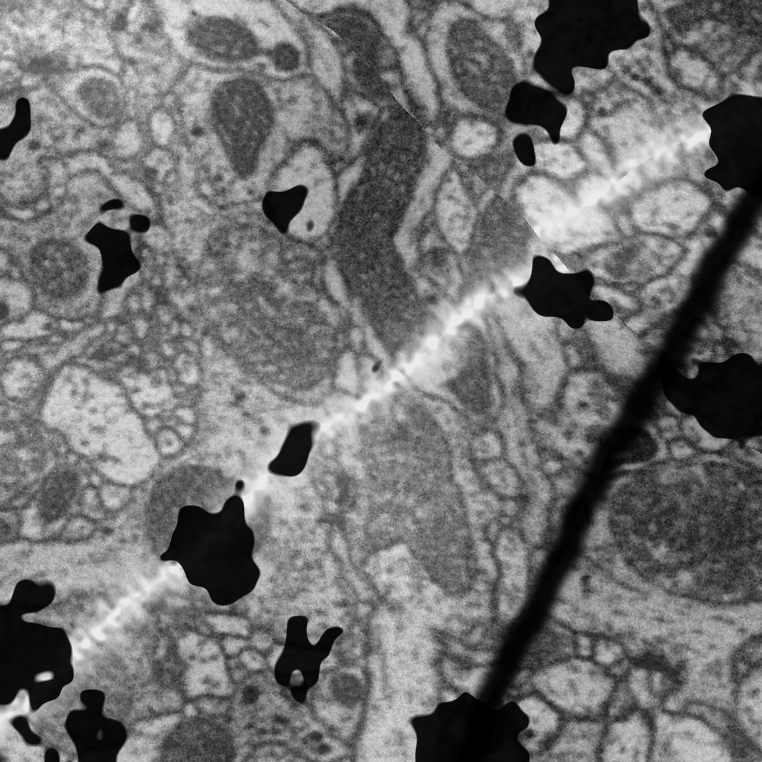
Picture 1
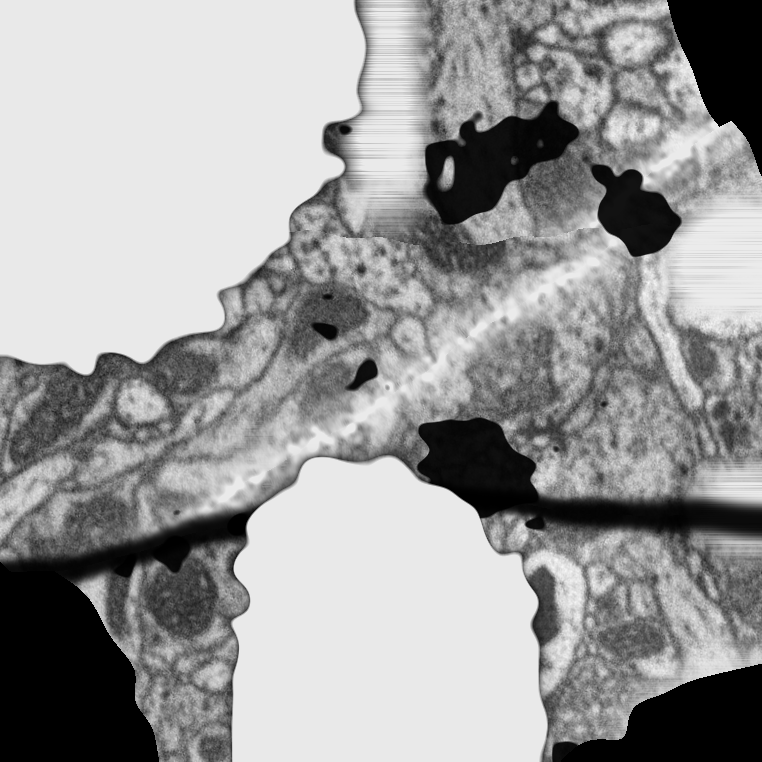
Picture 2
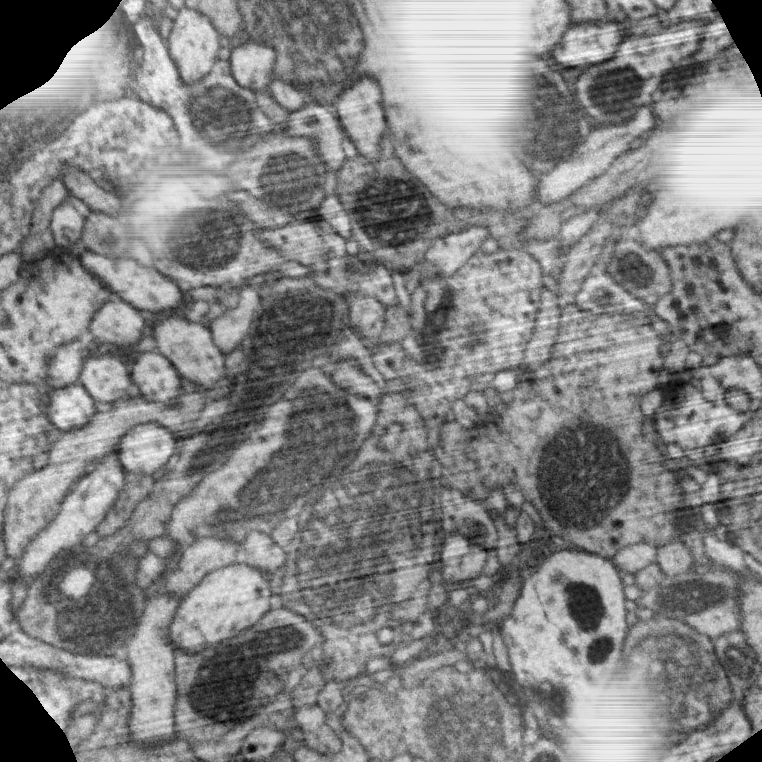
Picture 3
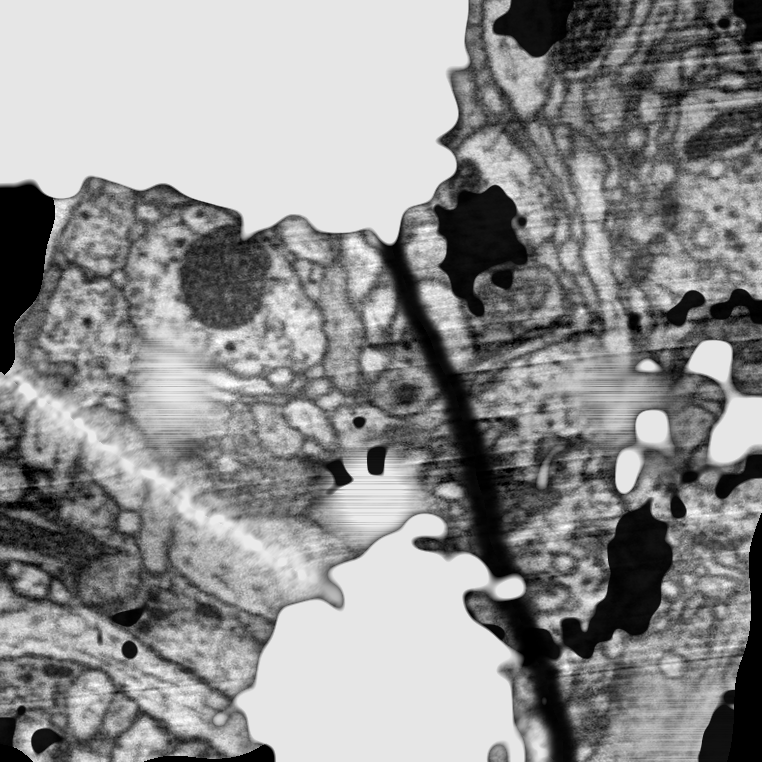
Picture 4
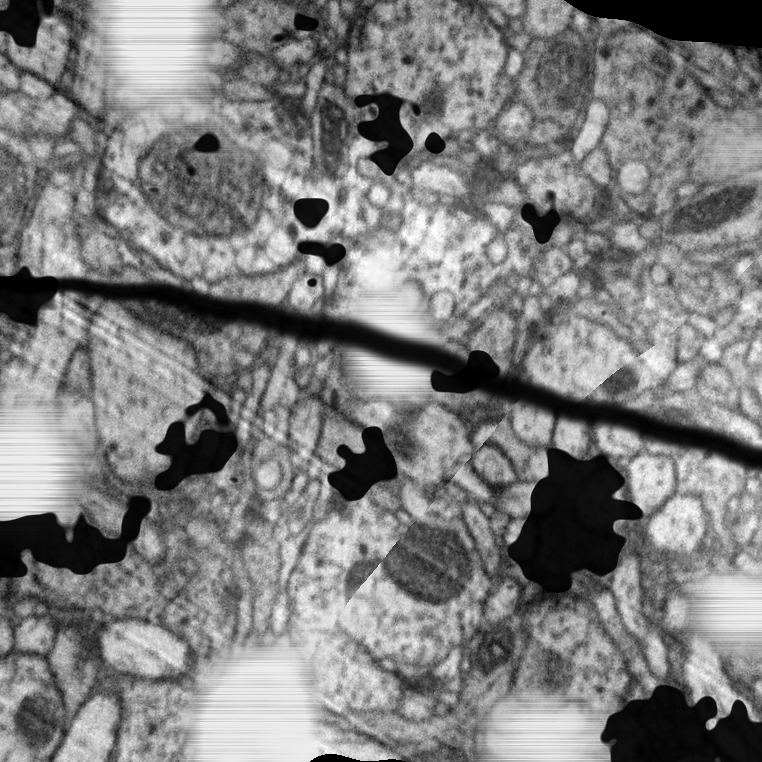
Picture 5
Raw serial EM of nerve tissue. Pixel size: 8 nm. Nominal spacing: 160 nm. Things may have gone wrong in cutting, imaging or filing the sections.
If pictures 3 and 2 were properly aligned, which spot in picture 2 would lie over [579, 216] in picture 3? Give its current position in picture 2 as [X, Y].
[647, 275]

